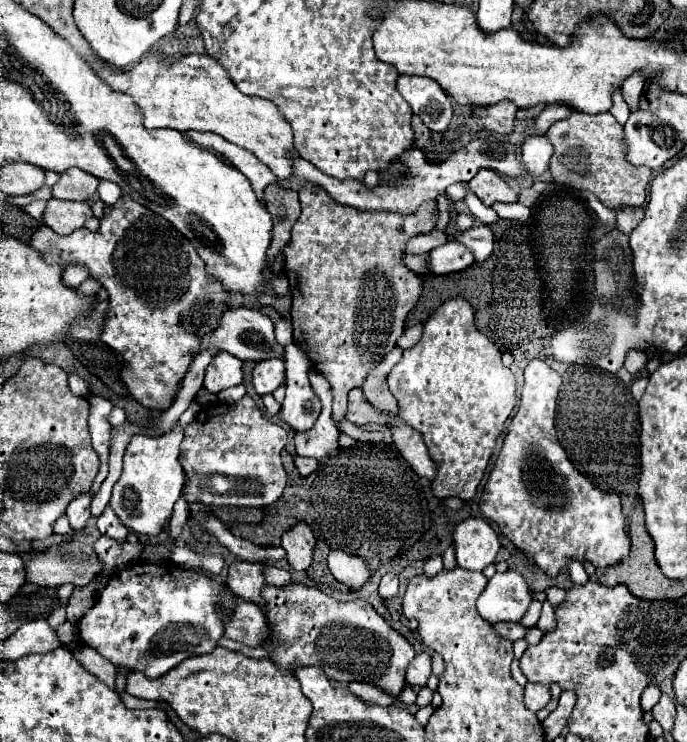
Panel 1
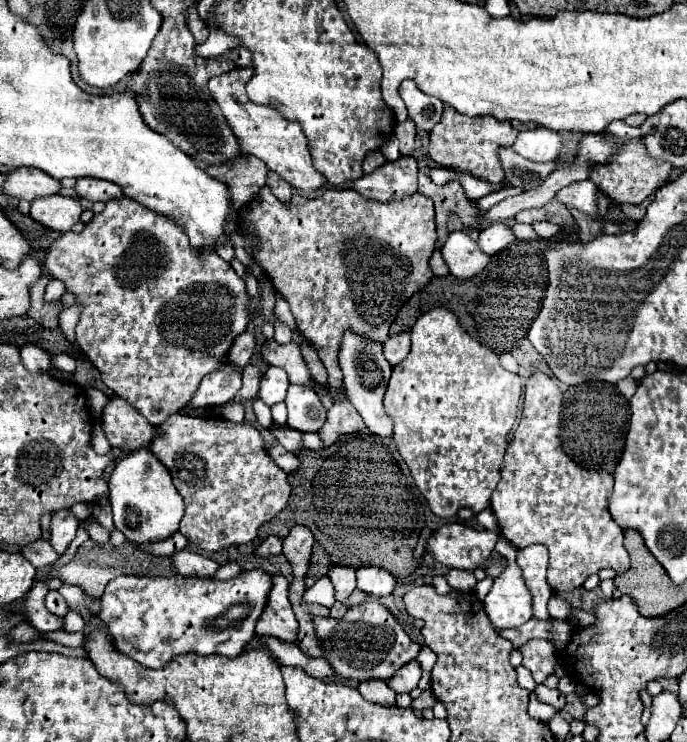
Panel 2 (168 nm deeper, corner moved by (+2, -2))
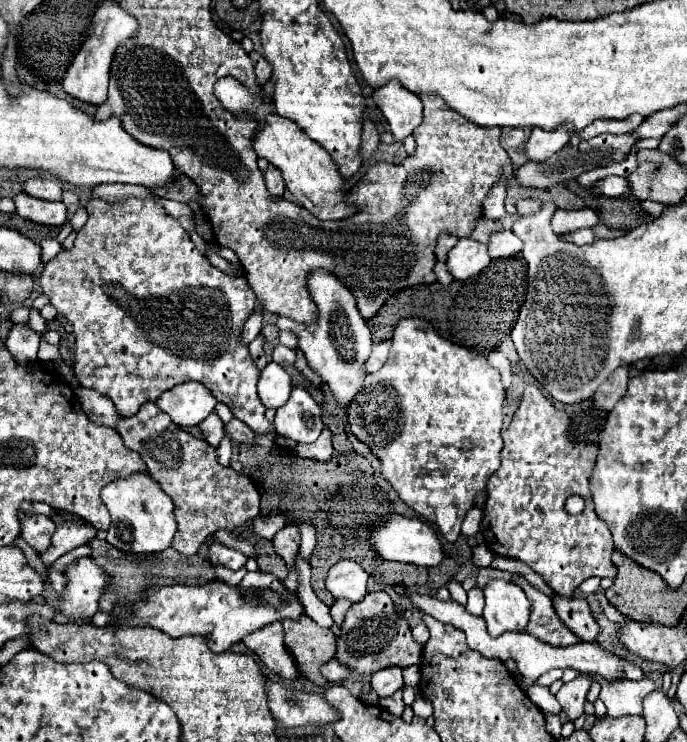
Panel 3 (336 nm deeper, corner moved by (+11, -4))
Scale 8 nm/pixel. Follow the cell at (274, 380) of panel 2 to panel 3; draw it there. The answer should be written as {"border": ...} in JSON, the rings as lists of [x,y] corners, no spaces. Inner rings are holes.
{"border":[[[270,362],[262,370],[260,382],[258,382],[258,396],[262,404],[266,408],[280,408],[288,402],[290,392],[292,392],[292,382],[288,372],[280,364]]]}

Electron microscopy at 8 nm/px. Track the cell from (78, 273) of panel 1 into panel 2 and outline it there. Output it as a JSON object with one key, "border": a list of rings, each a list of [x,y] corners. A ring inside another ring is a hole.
{"border":[[[51,280],[49,284],[47,284],[47,292],[45,292],[45,300],[59,300],[61,296],[65,294],[65,284],[63,282],[59,282],[59,280]]]}

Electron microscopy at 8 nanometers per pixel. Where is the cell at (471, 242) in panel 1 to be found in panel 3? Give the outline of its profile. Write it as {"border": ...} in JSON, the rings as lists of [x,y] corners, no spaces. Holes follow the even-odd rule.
{"border":[[[502,230],[502,232],[492,234],[488,248],[490,248],[492,258],[516,258],[522,250],[522,240],[514,232]]]}

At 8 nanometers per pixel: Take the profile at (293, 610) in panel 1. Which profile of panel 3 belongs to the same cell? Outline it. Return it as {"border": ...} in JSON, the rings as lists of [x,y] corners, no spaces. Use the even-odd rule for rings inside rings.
{"border":[[[384,590],[368,592],[364,600],[350,606],[336,640],[336,660],[358,674],[374,674],[388,666],[408,668],[422,660],[422,646],[414,642],[406,618],[396,612],[392,598]]]}

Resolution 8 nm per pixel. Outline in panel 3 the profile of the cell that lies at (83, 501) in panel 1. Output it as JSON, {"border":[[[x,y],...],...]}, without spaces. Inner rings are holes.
{"border":[[[24,514],[20,518],[20,538],[24,538],[38,554],[48,550],[54,530],[56,530],[56,524],[48,516]]]}

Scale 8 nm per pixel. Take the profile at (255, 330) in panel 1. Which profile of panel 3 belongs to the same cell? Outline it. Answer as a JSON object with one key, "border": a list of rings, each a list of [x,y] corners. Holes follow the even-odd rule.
{"border":[[[278,344],[278,346],[274,348],[272,360],[278,362],[280,366],[290,366],[290,364],[294,364],[294,360],[296,360],[296,348],[286,348],[286,346]]]}

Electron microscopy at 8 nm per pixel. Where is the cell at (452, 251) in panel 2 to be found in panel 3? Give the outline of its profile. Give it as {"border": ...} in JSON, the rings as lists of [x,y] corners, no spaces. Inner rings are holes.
{"border":[[[462,238],[458,244],[448,252],[448,270],[456,280],[468,280],[470,276],[480,274],[490,264],[488,244],[476,242],[472,238]]]}

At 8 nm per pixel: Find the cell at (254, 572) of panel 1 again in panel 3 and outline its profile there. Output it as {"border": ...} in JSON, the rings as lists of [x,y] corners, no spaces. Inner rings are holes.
{"border":[[[268,624],[264,626],[264,630],[256,630],[248,636],[244,636],[244,644],[248,650],[252,650],[262,662],[264,666],[284,678],[284,680],[294,680],[300,678],[300,672],[292,660],[292,656],[286,652],[284,648],[284,636],[282,636],[282,624]]]}

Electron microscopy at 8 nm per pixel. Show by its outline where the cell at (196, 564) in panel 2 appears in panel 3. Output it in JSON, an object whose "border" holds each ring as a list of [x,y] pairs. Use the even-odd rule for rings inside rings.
{"border":[[[216,566],[216,572],[220,572],[220,576],[224,576],[224,582],[226,582],[226,584],[230,584],[230,586],[238,586],[240,580],[244,578],[244,574],[246,574],[246,568],[240,568],[238,572],[228,572],[228,568],[220,568],[220,566]]]}

